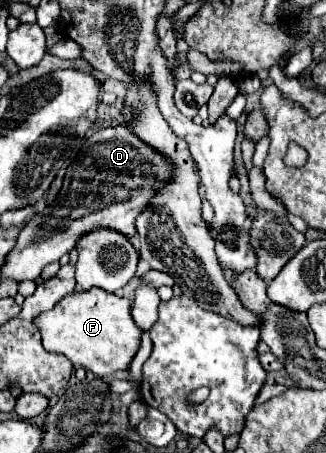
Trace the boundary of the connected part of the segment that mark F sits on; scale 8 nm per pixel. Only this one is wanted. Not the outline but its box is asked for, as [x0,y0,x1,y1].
[35,288,141,378]

